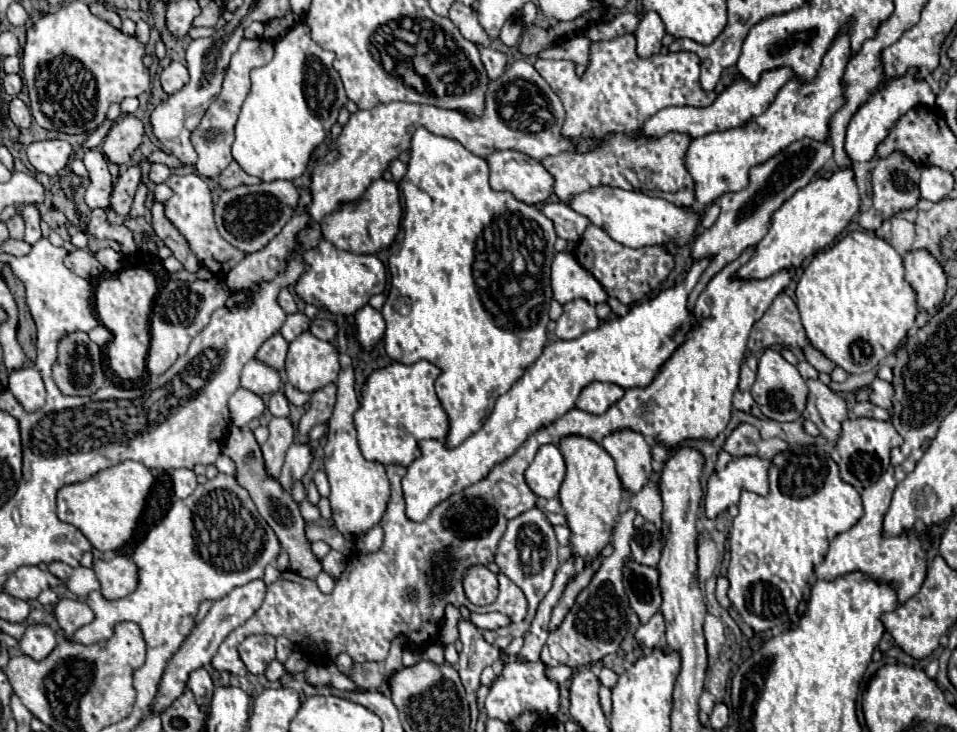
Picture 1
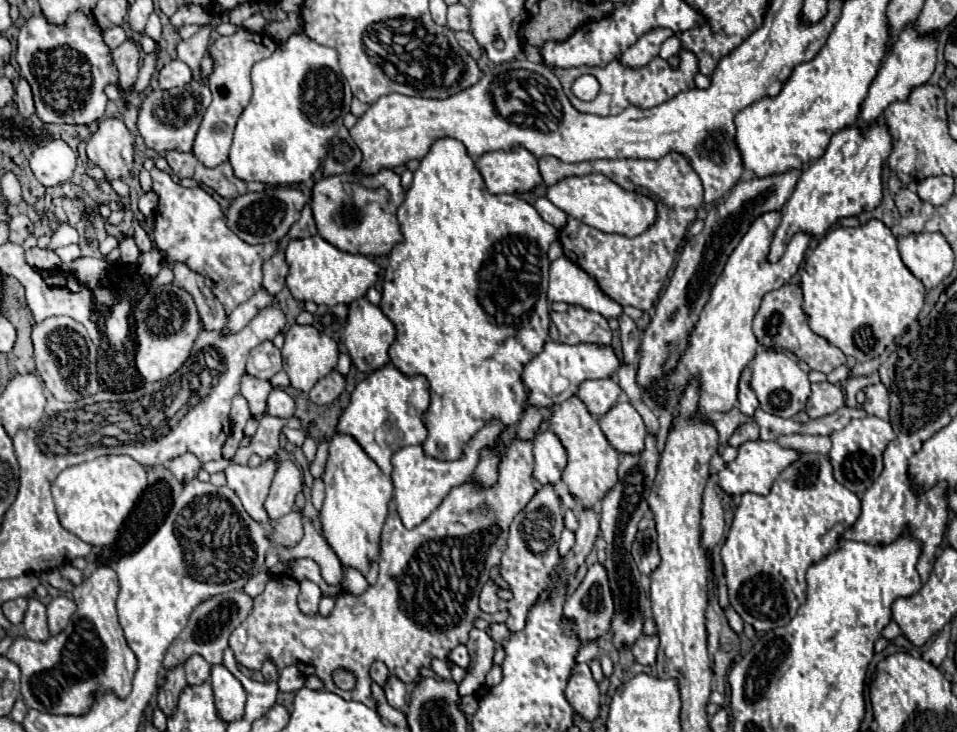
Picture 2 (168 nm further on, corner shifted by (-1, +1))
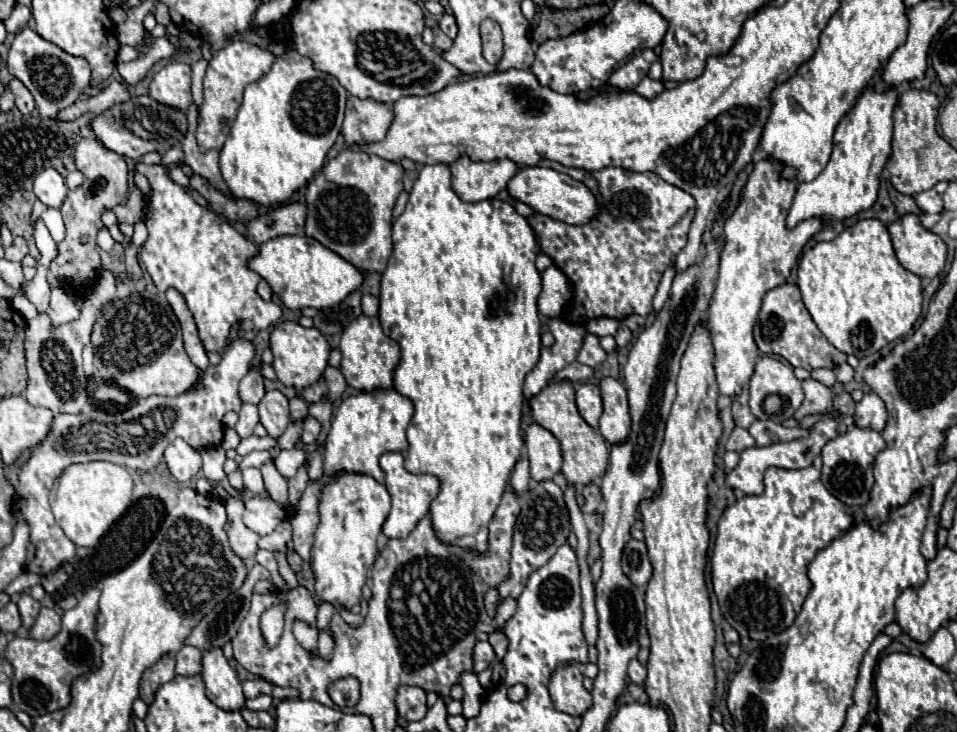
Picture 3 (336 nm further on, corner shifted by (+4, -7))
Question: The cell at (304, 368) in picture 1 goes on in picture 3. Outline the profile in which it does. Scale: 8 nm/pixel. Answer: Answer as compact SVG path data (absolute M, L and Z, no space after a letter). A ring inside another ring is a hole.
M283 321L279 325L273 327L271 335L269 335L269 345L273 351L273 369L277 373L277 379L287 385L287 387L295 387L295 389L303 389L309 387L313 383L317 383L327 367L327 357L329 357L329 343L325 341L325 337L321 335L319 329L311 327L305 329L299 323L293 321Z

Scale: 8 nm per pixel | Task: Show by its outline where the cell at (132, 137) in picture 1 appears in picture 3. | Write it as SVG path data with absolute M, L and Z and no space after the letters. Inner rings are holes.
M81 139L77 143L75 165L83 173L85 181L83 181L83 185L73 189L61 205L61 215L63 215L67 233L65 233L65 239L61 243L57 243L59 253L51 261L49 273L55 279L59 279L65 287L69 287L69 291L75 297L83 299L85 293L91 291L91 287L97 283L97 279L101 277L101 271L103 271L101 255L99 255L97 243L95 243L95 235L103 227L101 215L103 215L103 211L115 209L117 205L121 205L125 201L129 167L121 155L109 153L109 149L105 149L97 139Z

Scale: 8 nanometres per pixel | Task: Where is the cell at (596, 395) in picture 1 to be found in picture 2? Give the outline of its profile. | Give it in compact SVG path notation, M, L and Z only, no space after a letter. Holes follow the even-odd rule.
M598 379L598 381L584 381L576 393L576 397L586 405L592 415L604 415L612 405L618 403L624 391L612 379Z

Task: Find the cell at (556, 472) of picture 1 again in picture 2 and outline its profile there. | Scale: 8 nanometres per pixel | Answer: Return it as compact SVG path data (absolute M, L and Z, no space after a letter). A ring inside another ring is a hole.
M552 431L534 439L534 459L534 479L540 485L556 485L566 467L566 451Z

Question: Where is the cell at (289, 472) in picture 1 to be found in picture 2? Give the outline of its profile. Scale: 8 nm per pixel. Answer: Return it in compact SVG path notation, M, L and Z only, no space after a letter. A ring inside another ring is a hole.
M292 459L282 461L276 471L276 477L272 481L270 495L266 499L268 517L272 521L276 521L280 517L288 515L290 511L294 511L296 495L302 493L302 489L304 489L304 477L302 477L300 467Z

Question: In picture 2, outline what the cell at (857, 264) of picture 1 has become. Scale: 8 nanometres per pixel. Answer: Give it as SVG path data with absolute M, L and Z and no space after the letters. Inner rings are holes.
M876 219L860 227L832 229L808 255L800 269L800 275L800 287L804 293L802 309L808 317L810 329L822 339L826 339L830 345L838 347L846 357L854 357L860 363L880 357L886 351L886 347L896 337L900 337L910 323L916 321L926 297L924 285L902 263L898 241L894 239L892 231Z

